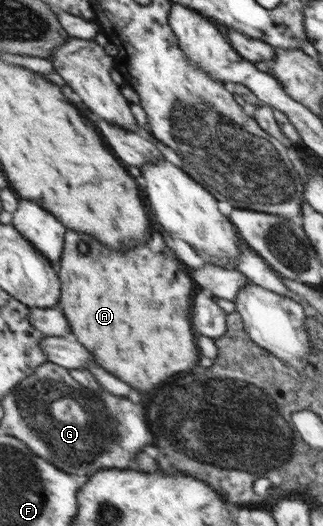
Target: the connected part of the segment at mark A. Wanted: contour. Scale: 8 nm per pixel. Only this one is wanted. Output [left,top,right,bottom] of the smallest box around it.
[57,230,201,391]

